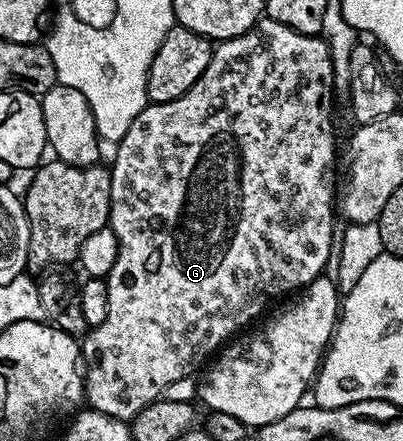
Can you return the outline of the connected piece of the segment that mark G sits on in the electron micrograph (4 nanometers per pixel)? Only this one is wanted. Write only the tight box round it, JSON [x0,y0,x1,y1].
[81,18,337,421]

